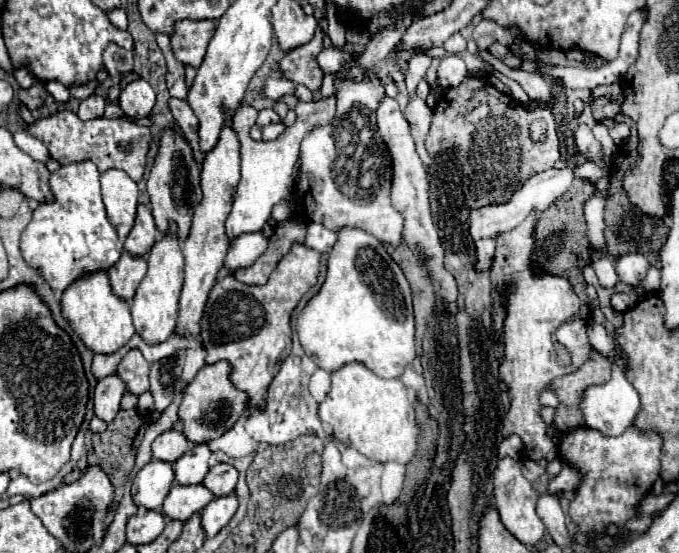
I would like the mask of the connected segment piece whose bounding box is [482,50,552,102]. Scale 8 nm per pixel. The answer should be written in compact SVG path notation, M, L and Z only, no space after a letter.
M485 50L485 57L482 57L484 60L490 62L500 74L504 74L506 78L510 80L516 80L524 90L526 94L532 98L532 100L538 100L538 102L550 102L552 100L552 94L550 94L550 86L548 82L534 74L534 72L524 72L520 68L510 68L506 64L502 64L500 60L492 56L487 50Z

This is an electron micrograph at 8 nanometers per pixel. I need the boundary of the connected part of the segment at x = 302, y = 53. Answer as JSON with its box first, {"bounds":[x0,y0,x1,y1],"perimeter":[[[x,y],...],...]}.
{"bounds":[280,28,324,92],"perimeter":[[[318,28],[308,44],[290,50],[280,62],[280,68],[288,80],[306,86],[312,92],[320,90],[324,78],[324,72],[316,62],[316,56],[322,50],[322,40],[324,40],[324,32]]]}

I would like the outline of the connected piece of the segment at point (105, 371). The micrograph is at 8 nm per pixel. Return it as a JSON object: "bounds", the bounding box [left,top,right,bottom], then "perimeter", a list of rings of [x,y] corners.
{"bounds":[92,346,130,380],"perimeter":[[[124,346],[124,348],[120,348],[120,350],[114,352],[114,354],[96,354],[96,356],[94,356],[94,364],[92,364],[94,376],[100,380],[100,378],[106,378],[106,376],[114,374],[116,368],[118,368],[118,364],[120,364],[120,360],[124,358],[124,354],[126,354],[128,350],[130,350],[130,348]]]}

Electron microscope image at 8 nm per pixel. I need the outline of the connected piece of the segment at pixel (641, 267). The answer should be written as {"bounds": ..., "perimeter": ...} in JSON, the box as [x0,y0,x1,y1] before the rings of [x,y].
{"bounds":[616,252,650,286],"perimeter":[[[636,252],[634,254],[624,254],[616,260],[618,278],[624,284],[630,284],[630,286],[638,286],[648,268],[650,268],[650,264],[646,264],[646,258],[642,254],[636,254]]]}

